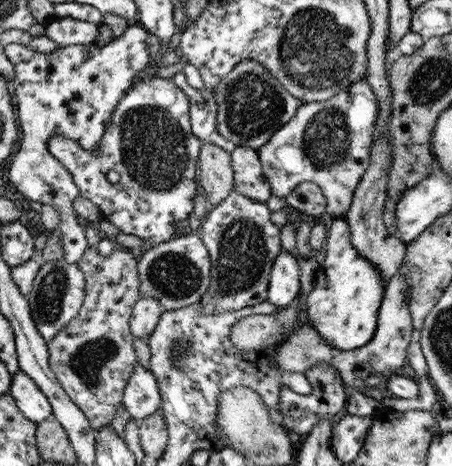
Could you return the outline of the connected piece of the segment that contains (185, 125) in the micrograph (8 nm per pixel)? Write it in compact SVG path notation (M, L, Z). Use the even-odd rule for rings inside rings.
M147 76L135 83L129 93L117 106L113 118L105 130L105 137L97 148L86 150L75 139L58 135L50 138L48 150L57 156L62 164L71 171L74 181L80 189L81 196L91 200L104 216L103 221L111 222L119 228L120 233L134 234L143 238L147 248L170 240L174 234L172 220L186 222L186 216L192 212L194 196L198 192L196 184L196 162L201 154L200 139L192 133L190 126L190 101L184 91L171 79ZM114 171L115 181L108 180L108 172Z

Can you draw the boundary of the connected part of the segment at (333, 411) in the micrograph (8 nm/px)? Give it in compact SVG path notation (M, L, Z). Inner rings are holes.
M318 363L316 367L303 371L303 374L312 384L313 393L302 395L292 392L288 387L283 387L278 395L278 406L283 414L280 426L298 435L310 433L312 427L324 419L338 419L344 413L349 393L349 390L344 386L344 381L338 375L338 371L326 363Z

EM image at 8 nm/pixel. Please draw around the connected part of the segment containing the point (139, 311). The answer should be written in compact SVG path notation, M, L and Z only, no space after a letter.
M140 296L134 305L130 321L134 336L148 341L162 313L161 302L157 298Z

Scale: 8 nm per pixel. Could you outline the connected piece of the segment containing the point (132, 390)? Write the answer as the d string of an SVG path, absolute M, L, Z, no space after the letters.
M144 366L135 368L129 384L125 388L124 408L134 420L144 420L162 407L161 392L156 377Z

